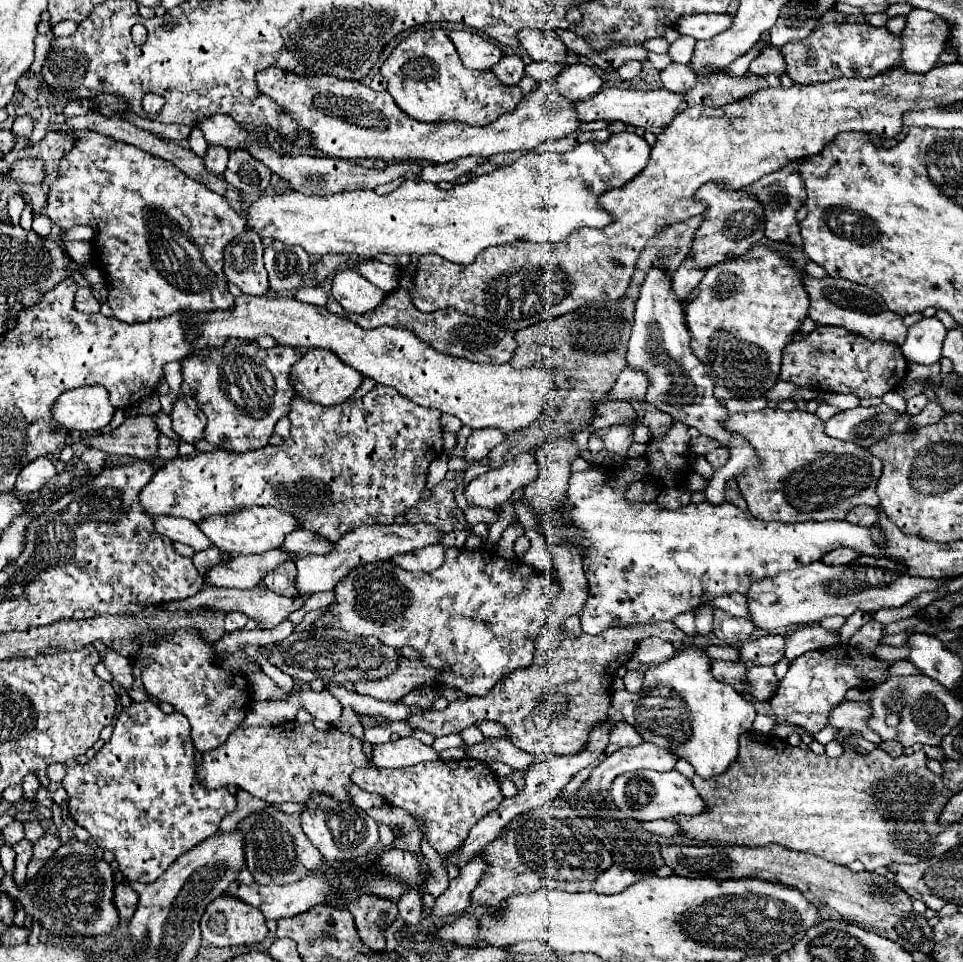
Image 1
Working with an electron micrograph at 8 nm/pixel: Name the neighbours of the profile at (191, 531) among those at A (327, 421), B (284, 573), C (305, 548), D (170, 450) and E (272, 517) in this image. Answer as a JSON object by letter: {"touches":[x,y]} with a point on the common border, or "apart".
{"A":{"touches":[177,516]},"B":"apart","C":"apart","D":"apart","E":{"touches":[204,534]}}

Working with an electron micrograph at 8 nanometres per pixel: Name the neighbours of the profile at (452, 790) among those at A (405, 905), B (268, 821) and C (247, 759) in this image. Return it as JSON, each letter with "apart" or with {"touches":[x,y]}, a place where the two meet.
{"A":"apart","B":"apart","C":{"touches":[354,771]}}

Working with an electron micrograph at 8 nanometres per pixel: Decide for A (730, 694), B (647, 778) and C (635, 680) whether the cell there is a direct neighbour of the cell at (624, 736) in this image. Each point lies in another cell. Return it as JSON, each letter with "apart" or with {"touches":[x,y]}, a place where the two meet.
{"A":{"touches":[632,727]},"B":"apart","C":"apart"}

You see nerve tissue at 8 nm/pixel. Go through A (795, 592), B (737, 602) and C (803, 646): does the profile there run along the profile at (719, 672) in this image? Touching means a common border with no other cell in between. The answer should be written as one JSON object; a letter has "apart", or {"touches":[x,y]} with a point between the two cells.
{"A":"apart","B":"apart","C":"apart"}

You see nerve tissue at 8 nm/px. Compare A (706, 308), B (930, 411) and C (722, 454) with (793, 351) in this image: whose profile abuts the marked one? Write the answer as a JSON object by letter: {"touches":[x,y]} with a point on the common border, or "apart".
{"A":{"touches":[782,356]},"B":"apart","C":"apart"}

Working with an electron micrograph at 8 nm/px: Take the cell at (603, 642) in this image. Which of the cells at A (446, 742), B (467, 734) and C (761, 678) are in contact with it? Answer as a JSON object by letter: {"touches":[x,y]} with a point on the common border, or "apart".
{"A":{"touches":[448,734]},"B":{"touches":[466,726]},"C":"apart"}

